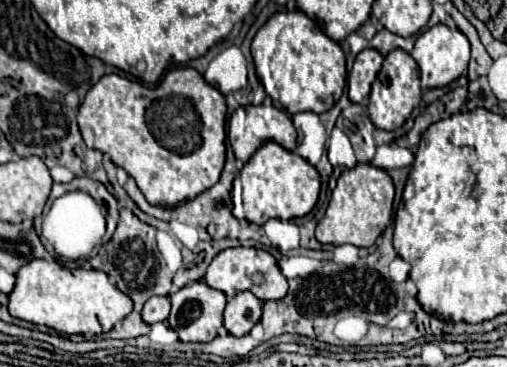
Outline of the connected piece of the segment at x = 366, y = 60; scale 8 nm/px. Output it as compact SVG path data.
M364 49L356 57L354 67L352 67L350 75L348 75L348 99L352 103L366 105L370 85L376 79L380 65L382 65L382 55L378 51L374 51L374 49Z

